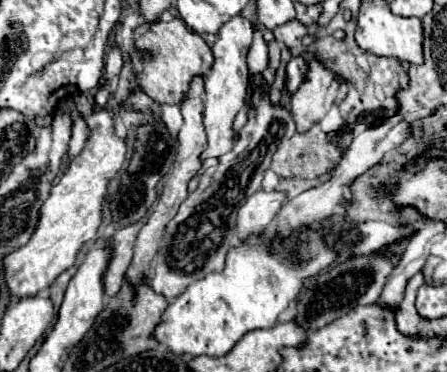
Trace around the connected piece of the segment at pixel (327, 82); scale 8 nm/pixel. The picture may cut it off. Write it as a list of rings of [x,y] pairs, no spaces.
[[[311,59],[303,83],[291,95],[291,115],[297,123],[297,131],[307,131],[313,123],[319,123],[341,93],[347,93],[347,83]]]

